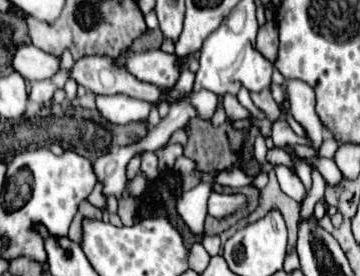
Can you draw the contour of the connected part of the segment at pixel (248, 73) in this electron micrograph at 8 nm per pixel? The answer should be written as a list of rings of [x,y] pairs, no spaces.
[[[247,46],[245,56],[243,56],[243,64],[237,70],[235,78],[249,92],[261,92],[271,86],[271,72],[273,72],[273,64],[267,58],[263,58],[253,46]]]

